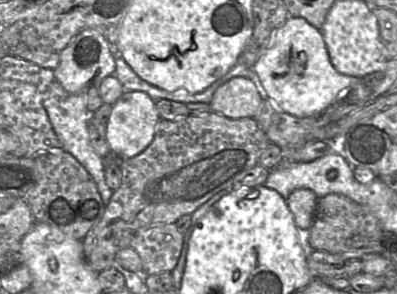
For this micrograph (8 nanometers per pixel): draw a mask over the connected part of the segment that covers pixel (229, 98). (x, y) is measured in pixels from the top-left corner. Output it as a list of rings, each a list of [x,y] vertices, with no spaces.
[[[237,76],[220,85],[209,103],[211,110],[232,119],[253,118],[262,103],[251,79]]]

